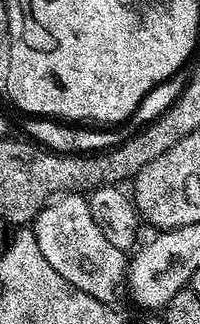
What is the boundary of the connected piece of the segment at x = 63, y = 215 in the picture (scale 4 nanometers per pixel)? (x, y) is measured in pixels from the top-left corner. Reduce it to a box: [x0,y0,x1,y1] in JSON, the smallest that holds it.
[31,192,127,303]

